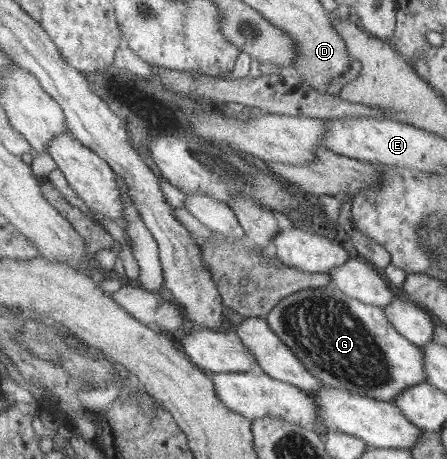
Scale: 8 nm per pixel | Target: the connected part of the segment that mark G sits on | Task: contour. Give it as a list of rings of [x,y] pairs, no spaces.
[[[333,284],[283,299],[268,313],[268,322],[325,386],[395,401],[407,388],[424,383],[426,378],[422,349],[391,324],[384,308],[347,296]]]

